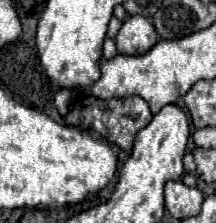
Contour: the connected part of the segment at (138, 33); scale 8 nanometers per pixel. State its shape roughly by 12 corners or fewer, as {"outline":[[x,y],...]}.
{"outline":[[128,16],[116,34],[120,54],[144,54],[158,42],[146,16]]}

